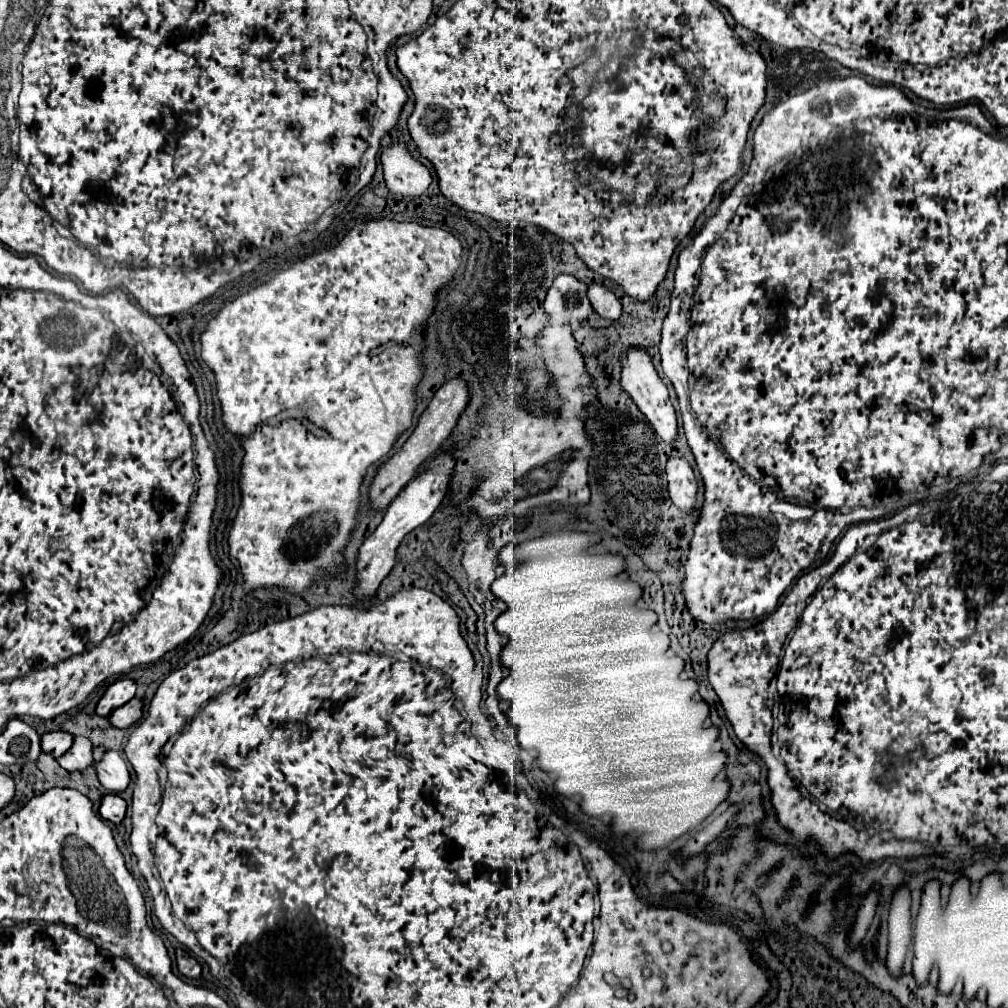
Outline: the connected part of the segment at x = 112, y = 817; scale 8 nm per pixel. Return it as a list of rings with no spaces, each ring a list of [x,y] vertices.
[[[120,795],[102,797],[100,815],[102,815],[102,819],[106,819],[110,823],[120,825],[124,821],[124,815],[126,815],[126,801]]]

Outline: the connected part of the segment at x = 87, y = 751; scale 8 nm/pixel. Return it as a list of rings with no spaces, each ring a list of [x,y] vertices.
[[[74,737],[72,749],[68,753],[64,753],[64,757],[60,757],[58,763],[66,771],[84,771],[84,769],[92,767],[94,765],[92,743],[86,737]]]

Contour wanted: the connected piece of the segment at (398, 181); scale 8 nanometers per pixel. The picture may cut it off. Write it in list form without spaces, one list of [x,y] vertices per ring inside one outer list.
[[[404,143],[390,145],[382,157],[384,167],[384,181],[390,193],[402,195],[402,197],[420,197],[426,193],[426,189],[432,183],[430,171],[420,165],[412,155],[408,153]]]

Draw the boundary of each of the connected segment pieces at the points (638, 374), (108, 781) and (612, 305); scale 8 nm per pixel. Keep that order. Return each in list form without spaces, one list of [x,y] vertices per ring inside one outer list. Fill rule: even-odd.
[[[630,349],[624,357],[622,357],[622,389],[634,399],[634,403],[640,407],[640,411],[646,415],[646,419],[652,423],[652,427],[656,429],[656,435],[660,435],[660,439],[664,439],[664,443],[674,443],[676,435],[678,435],[678,423],[676,423],[676,413],[674,407],[668,399],[668,391],[666,385],[662,383],[662,379],[658,377],[652,359],[646,355],[644,349]]]
[[[106,751],[104,759],[100,763],[96,763],[94,767],[96,767],[100,783],[112,793],[120,793],[130,785],[130,773],[128,773],[126,761],[122,759],[120,753]]]
[[[596,283],[590,285],[588,287],[588,299],[590,299],[594,311],[604,319],[614,321],[622,315],[622,305],[620,305],[618,297],[610,289],[606,289],[604,285],[596,285]]]

